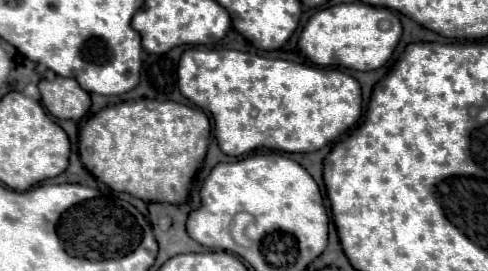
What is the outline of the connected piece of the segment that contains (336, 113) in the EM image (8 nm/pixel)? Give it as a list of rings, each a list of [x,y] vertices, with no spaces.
[[[187,49],[177,69],[177,85],[183,97],[209,111],[215,121],[215,137],[225,155],[239,157],[259,149],[285,153],[311,153],[337,139],[361,119],[361,87],[351,75],[329,67],[307,67],[283,59],[269,59],[235,49]]]

